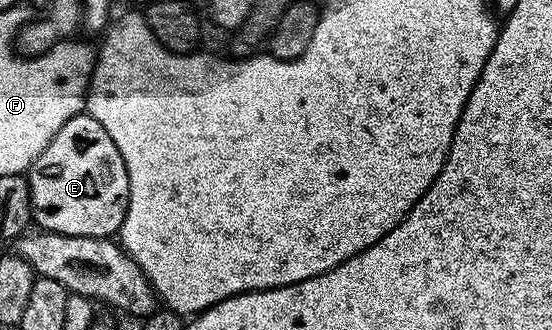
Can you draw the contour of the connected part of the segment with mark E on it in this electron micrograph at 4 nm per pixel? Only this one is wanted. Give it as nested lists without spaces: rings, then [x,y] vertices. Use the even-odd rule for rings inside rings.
[[[86,111],[78,112],[73,118],[69,118],[69,122],[65,122],[65,126],[61,126],[61,130],[57,130],[57,134],[47,143],[43,153],[27,169],[25,177],[31,198],[31,215],[34,223],[39,223],[38,227],[42,231],[56,232],[66,236],[105,236],[111,238],[118,233],[123,224],[123,219],[127,213],[127,199],[129,198],[129,174],[125,170],[125,162],[121,158],[113,138],[109,138],[109,134],[105,134],[105,126],[101,126],[101,122],[97,122],[97,118],[88,116]]]

